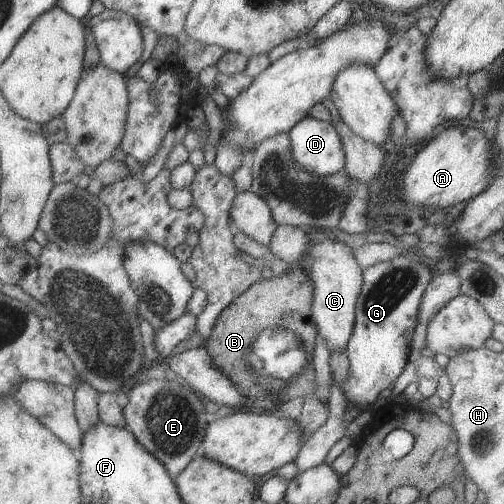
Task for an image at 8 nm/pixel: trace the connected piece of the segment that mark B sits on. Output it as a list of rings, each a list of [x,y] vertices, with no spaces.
[[[291,266],[285,276],[261,278],[259,282],[251,284],[216,316],[204,342],[205,350],[212,363],[239,390],[239,394],[259,404],[249,406],[251,410],[267,412],[265,390],[253,382],[251,372],[253,376],[261,376],[260,384],[269,386],[272,382],[288,384],[295,374],[302,371],[295,383],[289,384],[291,398],[306,396],[316,389],[312,353],[318,332],[310,315],[311,301],[311,281],[298,266]]]

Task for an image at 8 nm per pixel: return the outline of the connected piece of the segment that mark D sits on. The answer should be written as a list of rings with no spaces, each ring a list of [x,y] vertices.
[[[303,117],[288,132],[290,151],[297,168],[319,176],[343,171],[344,150],[330,121]]]

